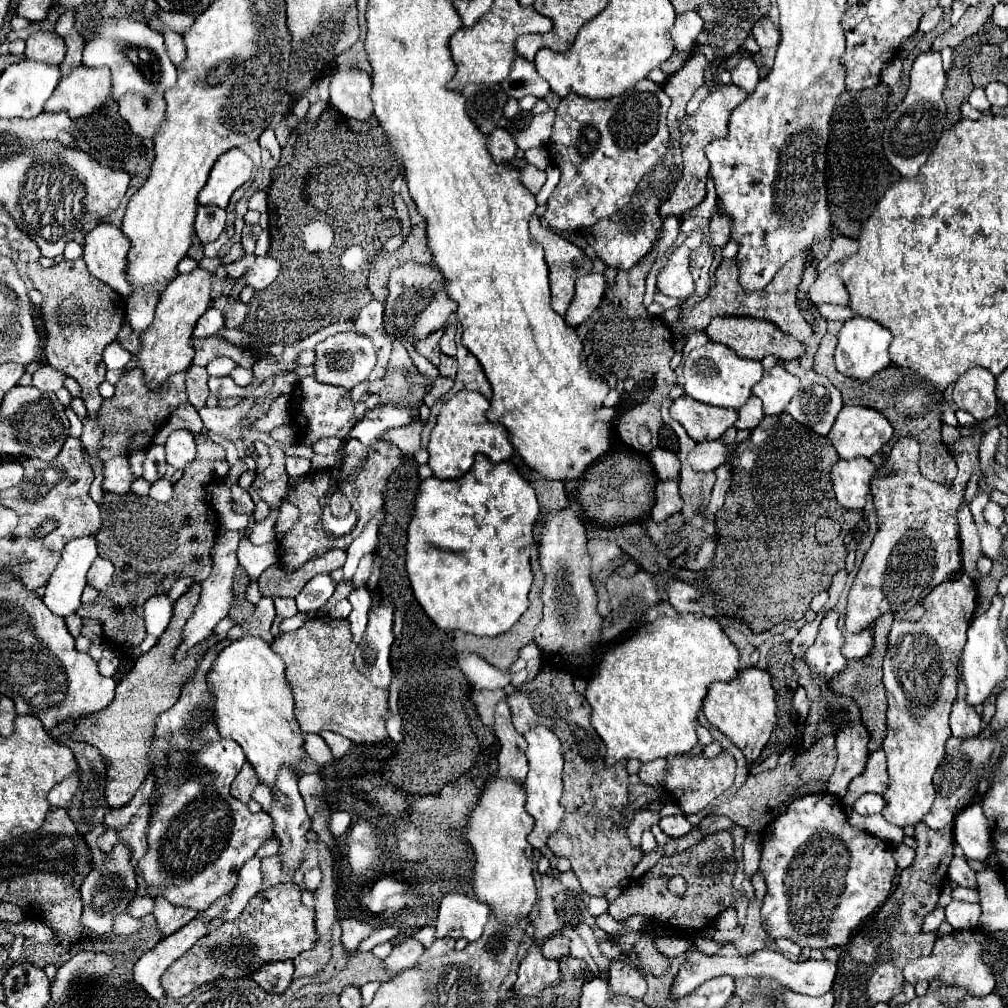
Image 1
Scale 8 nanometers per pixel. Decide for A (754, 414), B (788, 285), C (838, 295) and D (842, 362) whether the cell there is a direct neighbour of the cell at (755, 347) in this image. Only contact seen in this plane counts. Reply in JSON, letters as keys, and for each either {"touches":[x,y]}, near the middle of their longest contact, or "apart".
{"A":"apart","B":{"touches":[759,318]},"C":"apart","D":"apart"}

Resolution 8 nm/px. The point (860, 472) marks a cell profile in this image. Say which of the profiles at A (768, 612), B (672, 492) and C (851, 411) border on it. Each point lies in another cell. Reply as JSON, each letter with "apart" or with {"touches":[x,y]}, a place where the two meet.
{"A":{"touches":[835,495]},"B":"apart","C":{"touches":[854,457]}}

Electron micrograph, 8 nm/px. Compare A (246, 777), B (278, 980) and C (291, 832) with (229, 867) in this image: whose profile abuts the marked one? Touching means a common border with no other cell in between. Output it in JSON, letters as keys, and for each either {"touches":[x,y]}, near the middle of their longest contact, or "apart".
{"A":{"touches":[232,783]},"B":"apart","C":{"touches":[273,823]}}

